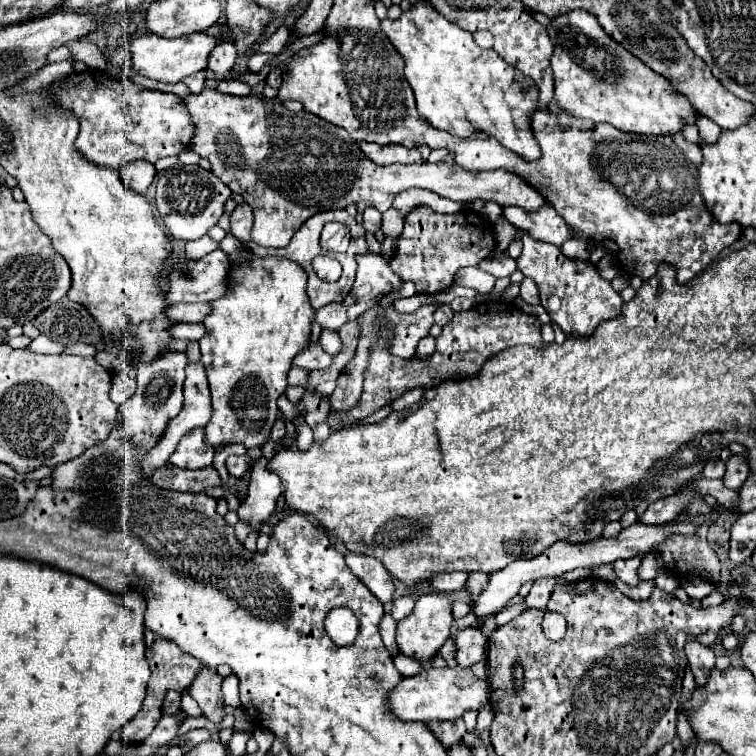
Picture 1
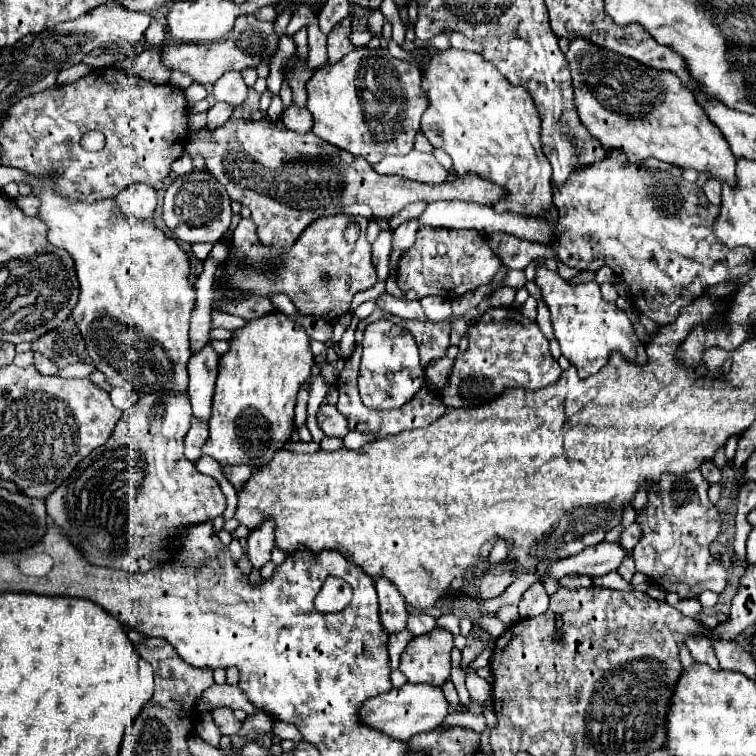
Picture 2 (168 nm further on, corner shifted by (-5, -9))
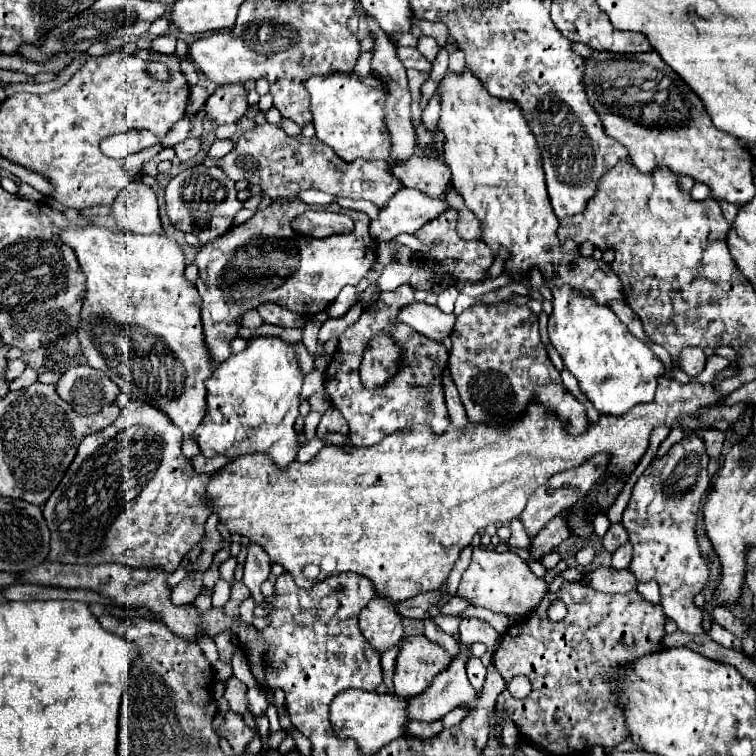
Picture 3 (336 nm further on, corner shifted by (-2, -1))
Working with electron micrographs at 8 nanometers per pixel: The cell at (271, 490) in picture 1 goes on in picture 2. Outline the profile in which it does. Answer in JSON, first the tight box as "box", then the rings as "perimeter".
{"box":[247,520,275,568],"perimeter":[[[271,520],[263,522],[259,530],[253,530],[247,538],[247,558],[251,560],[253,568],[261,568],[271,560],[271,548],[275,546],[273,538],[275,524]]]}

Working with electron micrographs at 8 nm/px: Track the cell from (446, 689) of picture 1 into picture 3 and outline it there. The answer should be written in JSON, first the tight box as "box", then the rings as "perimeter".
{"box":[330,690,410,754],"perimeter":[[[344,690],[330,704],[330,720],[332,720],[336,736],[356,738],[362,754],[376,754],[380,748],[384,748],[392,740],[406,734],[406,728],[410,724],[408,702],[410,702],[408,698],[402,698],[398,694]]]}

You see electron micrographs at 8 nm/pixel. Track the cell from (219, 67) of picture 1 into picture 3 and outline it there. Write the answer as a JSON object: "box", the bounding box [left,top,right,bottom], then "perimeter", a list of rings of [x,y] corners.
{"box":[206,82,248,124],"perimeter":[[[240,82],[220,84],[206,102],[206,114],[216,124],[230,124],[240,120],[248,110],[248,92]]]}

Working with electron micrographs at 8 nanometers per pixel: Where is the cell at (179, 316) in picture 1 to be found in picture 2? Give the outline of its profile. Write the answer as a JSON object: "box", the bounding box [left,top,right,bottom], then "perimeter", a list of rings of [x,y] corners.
{"box":[213,312,247,330],"perimeter":[[[213,312],[213,328],[227,328],[227,330],[239,330],[247,324],[247,320],[231,316],[231,314],[221,314],[221,312]]]}

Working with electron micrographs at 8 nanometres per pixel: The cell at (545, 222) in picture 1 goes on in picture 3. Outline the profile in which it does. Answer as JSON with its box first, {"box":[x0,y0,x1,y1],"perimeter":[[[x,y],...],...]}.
{"box":[370,188,450,240],"perimeter":[[[402,188],[376,220],[370,222],[370,234],[376,240],[392,240],[398,234],[414,234],[420,226],[438,218],[450,204],[442,198],[432,198],[416,188]]]}

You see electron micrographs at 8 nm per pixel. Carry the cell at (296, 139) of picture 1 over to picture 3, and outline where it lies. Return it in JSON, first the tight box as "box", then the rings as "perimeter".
{"box":[204,124,404,208],"perimeter":[[[256,124],[248,132],[242,132],[234,150],[222,158],[204,158],[204,166],[222,168],[228,178],[234,182],[246,180],[274,198],[294,198],[302,190],[322,190],[332,196],[344,198],[362,198],[384,208],[388,200],[404,188],[404,184],[390,174],[386,160],[356,160],[344,162],[334,154],[332,148],[324,146],[318,138],[288,136],[278,124]]]}

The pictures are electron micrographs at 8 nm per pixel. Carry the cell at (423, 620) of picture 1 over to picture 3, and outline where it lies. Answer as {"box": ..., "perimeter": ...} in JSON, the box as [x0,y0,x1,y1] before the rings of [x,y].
{"box":[394,636,450,698],"perimeter":[[[408,636],[398,652],[398,658],[396,658],[396,672],[394,672],[394,690],[396,694],[404,696],[404,698],[412,698],[420,692],[424,692],[436,674],[440,674],[450,662],[450,654],[438,644],[438,642],[432,642],[428,640],[426,636]]]}

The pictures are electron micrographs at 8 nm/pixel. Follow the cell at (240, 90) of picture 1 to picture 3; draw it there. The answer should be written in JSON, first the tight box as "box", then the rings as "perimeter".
{"box":[174,138,202,162],"perimeter":[[[186,138],[186,140],[182,140],[180,144],[174,146],[176,156],[178,156],[180,160],[184,160],[184,162],[196,158],[198,152],[200,152],[200,148],[202,148],[202,138]]]}

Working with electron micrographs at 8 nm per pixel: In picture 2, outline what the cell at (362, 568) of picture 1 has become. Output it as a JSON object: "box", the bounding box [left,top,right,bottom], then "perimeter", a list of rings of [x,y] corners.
{"box":[375,578,407,634],"perimeter":[[[377,578],[375,580],[377,586],[377,594],[379,594],[379,618],[383,622],[383,630],[387,634],[395,634],[407,628],[407,604],[403,602],[403,596],[399,594],[399,590],[395,590],[395,586],[391,586],[391,582],[387,582],[385,578]]]}

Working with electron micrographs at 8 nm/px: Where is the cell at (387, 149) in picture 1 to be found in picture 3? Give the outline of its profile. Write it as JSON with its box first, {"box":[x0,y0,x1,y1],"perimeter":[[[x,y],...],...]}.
{"box":[390,152,452,198],"perimeter":[[[420,152],[412,154],[406,162],[390,164],[390,172],[398,180],[402,180],[404,186],[424,190],[426,194],[432,194],[434,198],[442,198],[452,176],[446,164]]]}

